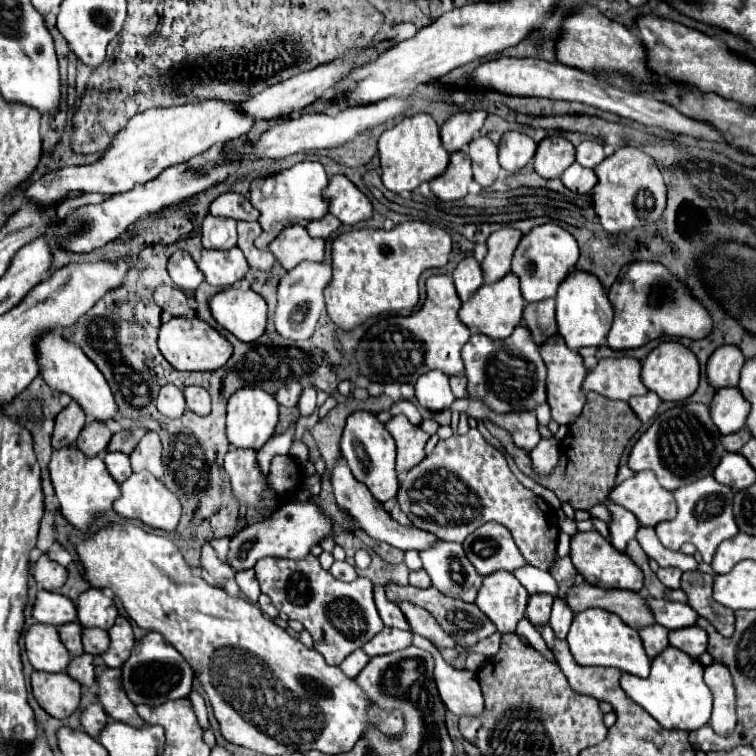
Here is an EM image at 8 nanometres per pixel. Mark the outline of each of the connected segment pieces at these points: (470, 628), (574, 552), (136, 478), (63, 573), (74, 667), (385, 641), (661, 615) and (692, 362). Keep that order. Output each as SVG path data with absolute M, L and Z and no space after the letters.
M385 584L385 594L391 602L411 602L415 606L421 606L425 608L427 612L431 612L431 616L441 624L441 628L451 636L455 638L455 642L463 648L471 648L475 646L477 642L489 638L491 634L495 634L495 624L491 624L491 620L475 606L475 604L467 604L467 602L459 602L457 598L449 598L449 596L443 596L439 590L435 590L433 586L431 588L415 588L415 586L399 586L399 584Z
M597 530L591 532L577 532L571 538L571 560L575 570L593 586L601 586L601 588L627 588L627 590L635 590L639 592L643 588L643 572L639 570L639 566L635 566L631 562L631 558L627 558L627 554L617 552L609 540L605 540Z
M137 472L131 474L131 478L127 478L121 484L121 498L113 502L113 510L129 520L141 520L143 524L147 524L149 528L155 530L165 530L165 532L173 532L179 524L179 516L181 516L181 504L175 498L175 494L171 494L153 474L149 472Z
M45 554L37 562L31 562L31 574L45 590L59 590L67 580L67 568L49 560Z
M81 654L71 658L71 664L67 672L85 688L95 684L95 656L91 654Z
M385 626L369 642L365 642L361 650L367 656L379 656L379 654L389 654L389 652L395 652L395 650L401 650L407 646L411 646L411 632L403 632L403 630Z
M645 596L649 608L655 614L655 622L669 628L669 630L677 630L677 628L685 628L685 626L693 626L699 618L699 614L689 606L689 604L681 604L681 602L667 602L667 600L655 600L651 596Z
M661 342L643 360L641 380L661 400L679 402L679 400L685 400L687 396L691 396L697 390L697 386L699 386L699 374L701 374L699 360L697 360L697 356L687 346L683 346L679 342Z

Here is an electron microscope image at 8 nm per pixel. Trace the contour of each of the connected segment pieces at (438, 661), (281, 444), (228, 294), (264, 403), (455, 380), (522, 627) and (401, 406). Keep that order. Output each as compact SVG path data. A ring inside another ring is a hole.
M413 633L412 644L432 653L435 660L435 682L447 710L459 718L481 716L485 700L477 674L471 670L455 670L453 666L449 666L433 644L422 636Z
M291 430L283 432L283 434L281 434L279 438L275 438L275 440L269 440L269 442L259 450L259 454L257 454L257 462L259 462L261 470L267 472L267 470L269 470L269 460L271 460L275 454L287 454L293 442L295 442L295 436L291 436Z
M227 288L211 296L213 318L243 342L253 342L265 332L267 302L253 290Z
M259 388L237 390L227 404L227 438L233 446L259 450L275 432L277 400Z
M463 374L451 378L451 390L453 390L455 398L465 398L465 386L467 386L467 378Z
M523 618L523 620L517 624L515 632L517 632L517 634L521 634L521 636L525 636L531 644L535 644L535 648L537 648L537 650L541 650L545 658L555 660L555 658L553 658L553 654L549 652L547 644L545 644L545 642L543 642L543 638L541 638L541 632L539 632L539 630L537 630L537 628L527 620L527 618Z
M409 400L395 402L395 404L391 406L391 414L405 414L413 424L419 424L419 422L421 422L421 412L419 412L419 408L417 408L413 402L409 402Z

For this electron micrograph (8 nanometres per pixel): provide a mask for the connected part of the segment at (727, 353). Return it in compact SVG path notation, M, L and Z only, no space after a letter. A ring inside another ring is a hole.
M735 344L719 346L707 362L707 378L715 388L737 386L741 366L745 364L745 356Z

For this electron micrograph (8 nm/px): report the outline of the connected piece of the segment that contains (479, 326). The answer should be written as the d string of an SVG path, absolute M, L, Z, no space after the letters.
M509 272L507 276L503 276L493 284L483 284L467 302L463 302L459 310L459 318L471 330L481 332L493 340L501 340L501 338L507 338L517 324L521 324L523 306L525 306L525 300L519 288L519 278L515 278L515 274Z

